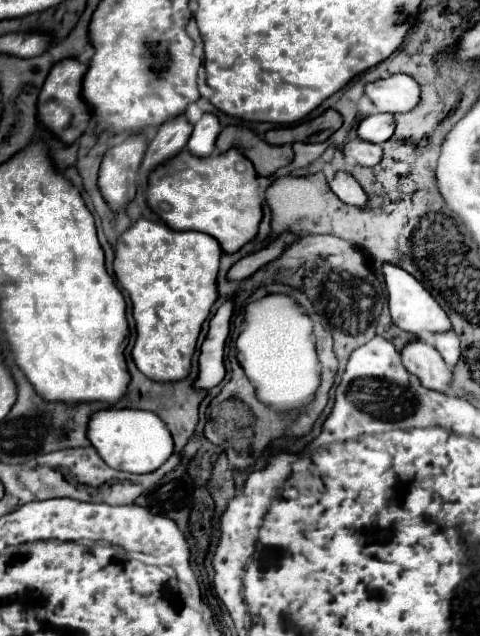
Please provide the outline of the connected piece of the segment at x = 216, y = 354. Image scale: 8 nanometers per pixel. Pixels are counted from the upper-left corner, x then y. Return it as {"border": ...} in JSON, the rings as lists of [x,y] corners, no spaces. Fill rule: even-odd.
{"border":[[[228,300],[218,308],[218,312],[210,320],[210,328],[198,356],[198,376],[192,384],[196,390],[210,390],[224,380],[226,368],[224,368],[222,348],[228,338],[232,312],[234,312],[234,302]]]}

